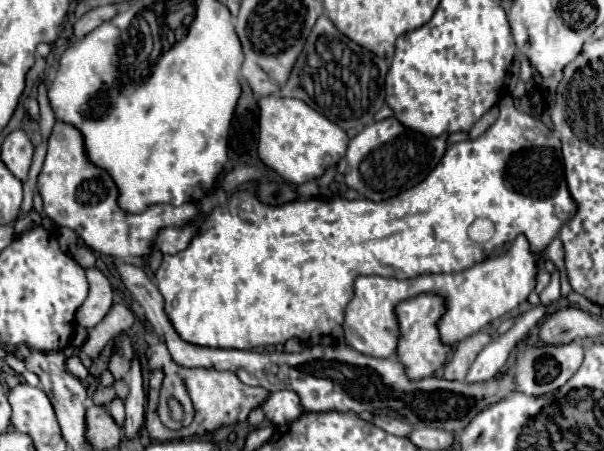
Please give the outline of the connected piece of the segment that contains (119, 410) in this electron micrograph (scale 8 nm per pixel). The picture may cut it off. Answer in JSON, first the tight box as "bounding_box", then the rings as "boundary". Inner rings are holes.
{"bounding_box":[109,398,125,426],"boundary":[[[115,398],[110,404],[109,408],[111,408],[111,416],[115,418],[115,422],[117,422],[117,426],[122,426],[125,420],[125,406],[124,402]]]}

